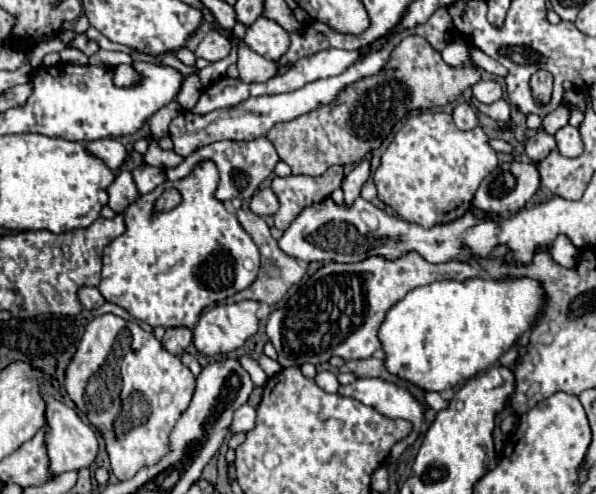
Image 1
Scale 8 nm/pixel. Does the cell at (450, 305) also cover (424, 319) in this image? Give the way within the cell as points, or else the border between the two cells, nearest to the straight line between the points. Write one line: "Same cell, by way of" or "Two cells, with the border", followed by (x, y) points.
Same cell, by way of (438, 309)

